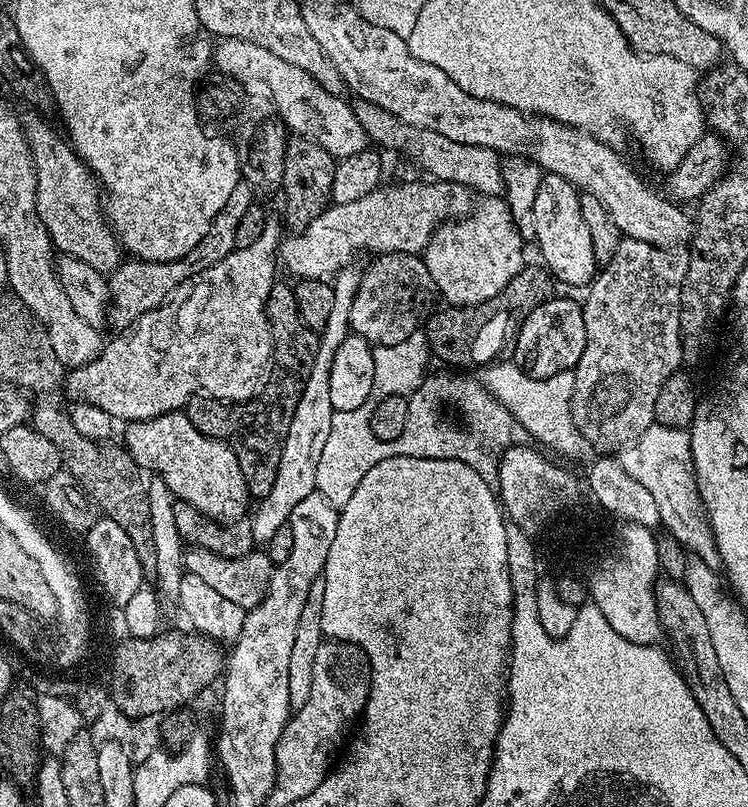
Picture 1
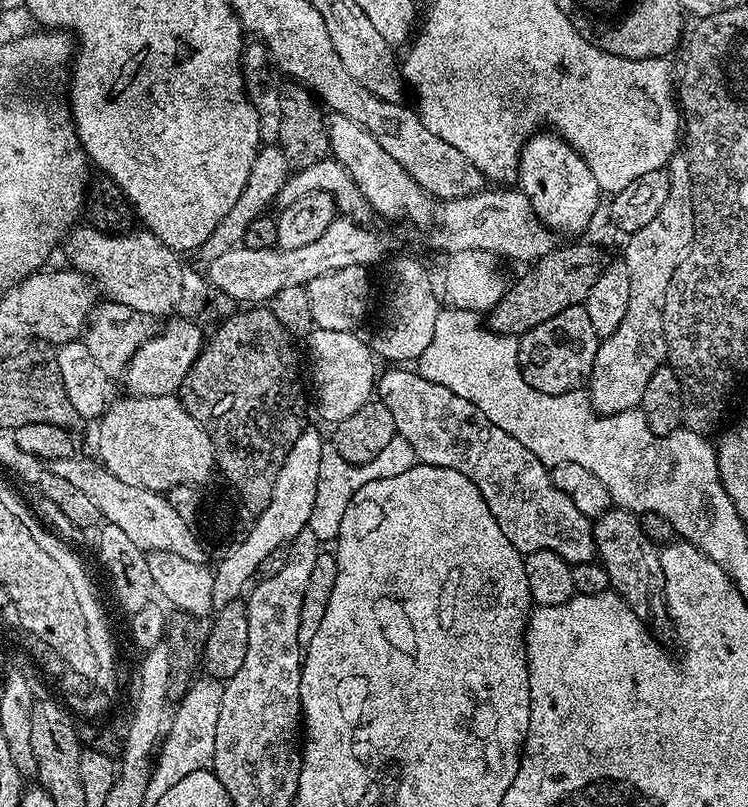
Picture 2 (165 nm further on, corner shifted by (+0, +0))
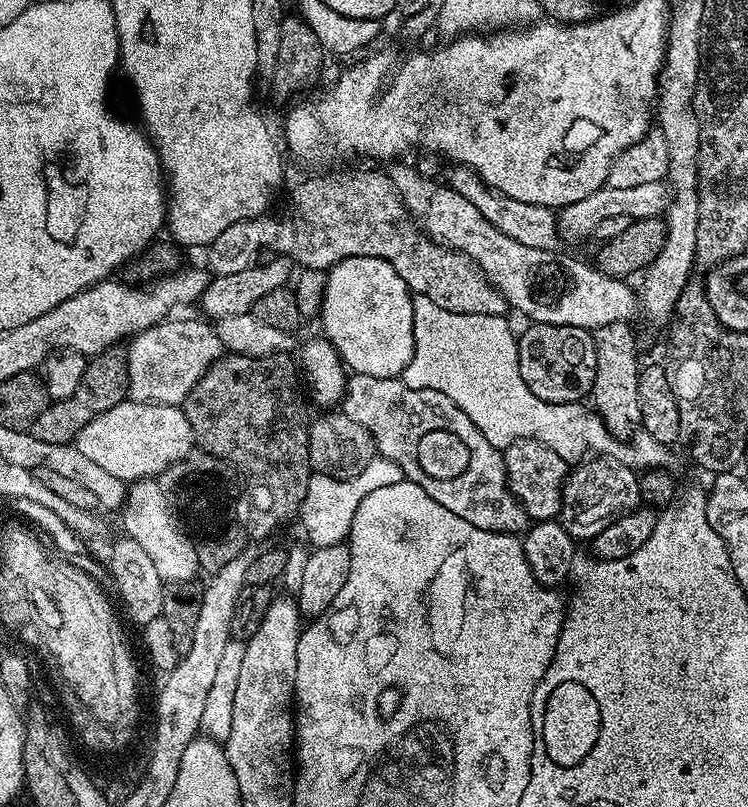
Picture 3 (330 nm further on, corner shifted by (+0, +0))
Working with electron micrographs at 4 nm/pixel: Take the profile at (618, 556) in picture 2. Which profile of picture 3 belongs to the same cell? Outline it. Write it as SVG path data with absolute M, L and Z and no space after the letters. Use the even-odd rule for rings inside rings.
M588 458L583 462L577 463L568 473L568 479L564 482L564 491L560 494L560 514L559 521L564 525L566 534L570 534L572 539L577 542L590 542L610 522L622 518L628 512L633 512L635 508L641 507L640 499L640 476L637 469L614 458Z

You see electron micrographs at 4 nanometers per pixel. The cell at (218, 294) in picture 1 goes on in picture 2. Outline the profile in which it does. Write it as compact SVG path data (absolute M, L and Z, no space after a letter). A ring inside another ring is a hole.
M172 318L164 329L157 331L130 358L124 369L122 383L125 384L127 395L130 396L171 396L179 393L182 382L200 357L200 350L206 343L206 332L196 325L192 318Z

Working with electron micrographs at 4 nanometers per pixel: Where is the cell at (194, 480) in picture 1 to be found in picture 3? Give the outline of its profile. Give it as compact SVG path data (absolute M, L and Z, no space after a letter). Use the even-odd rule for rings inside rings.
M125 402L82 426L74 443L78 451L102 466L102 470L114 474L114 478L131 482L159 477L172 463L186 458L193 451L194 437L183 407Z

